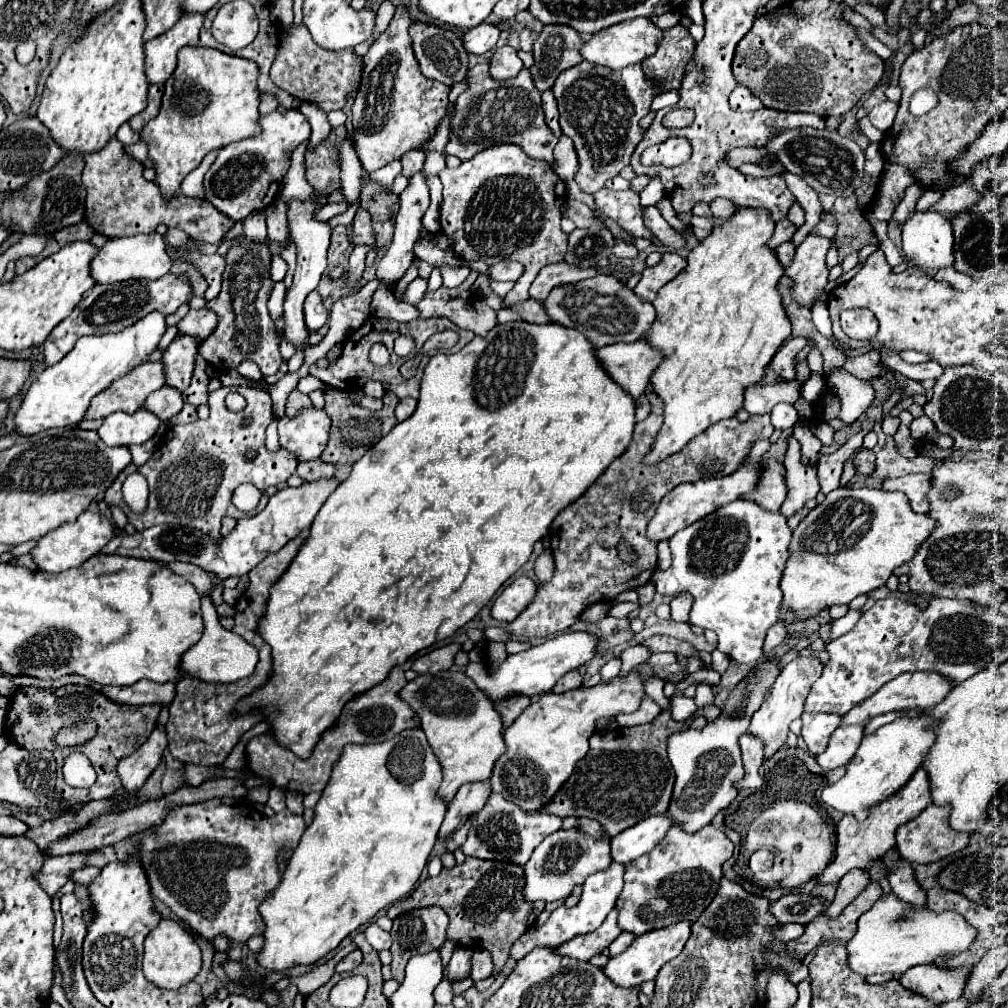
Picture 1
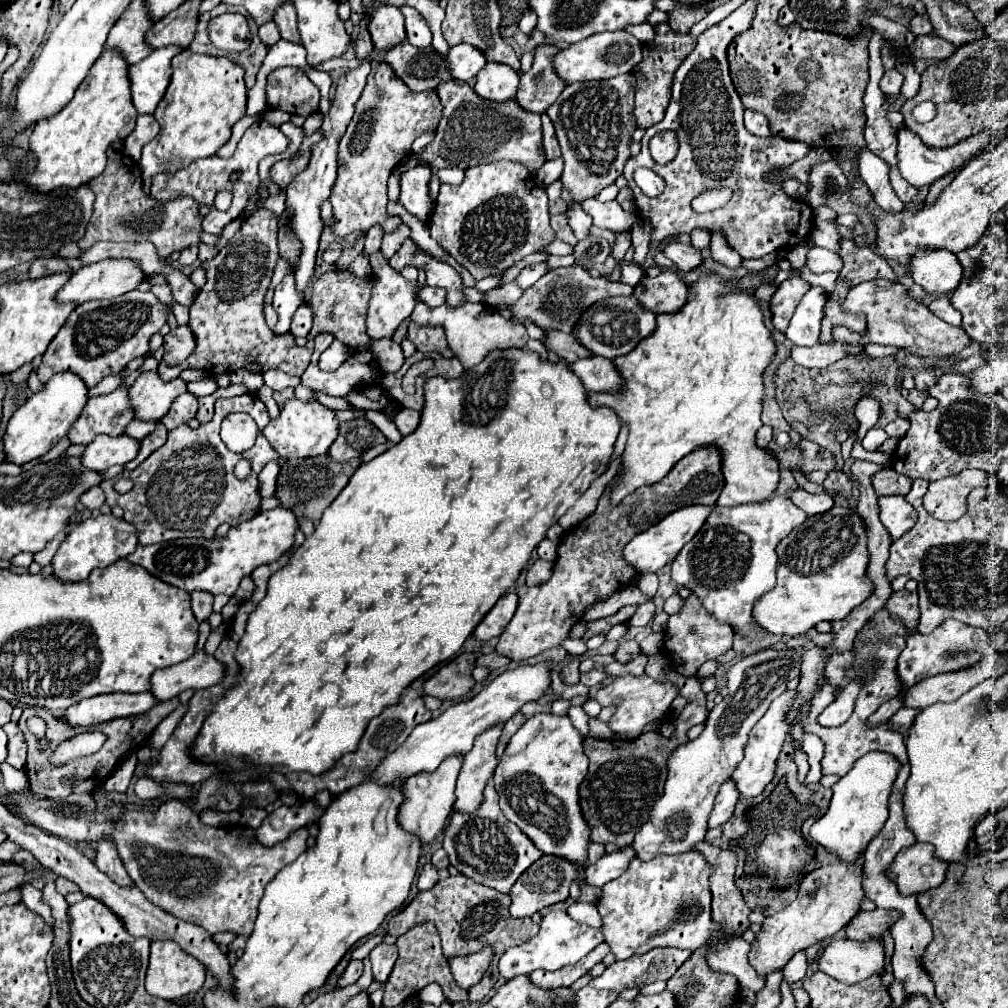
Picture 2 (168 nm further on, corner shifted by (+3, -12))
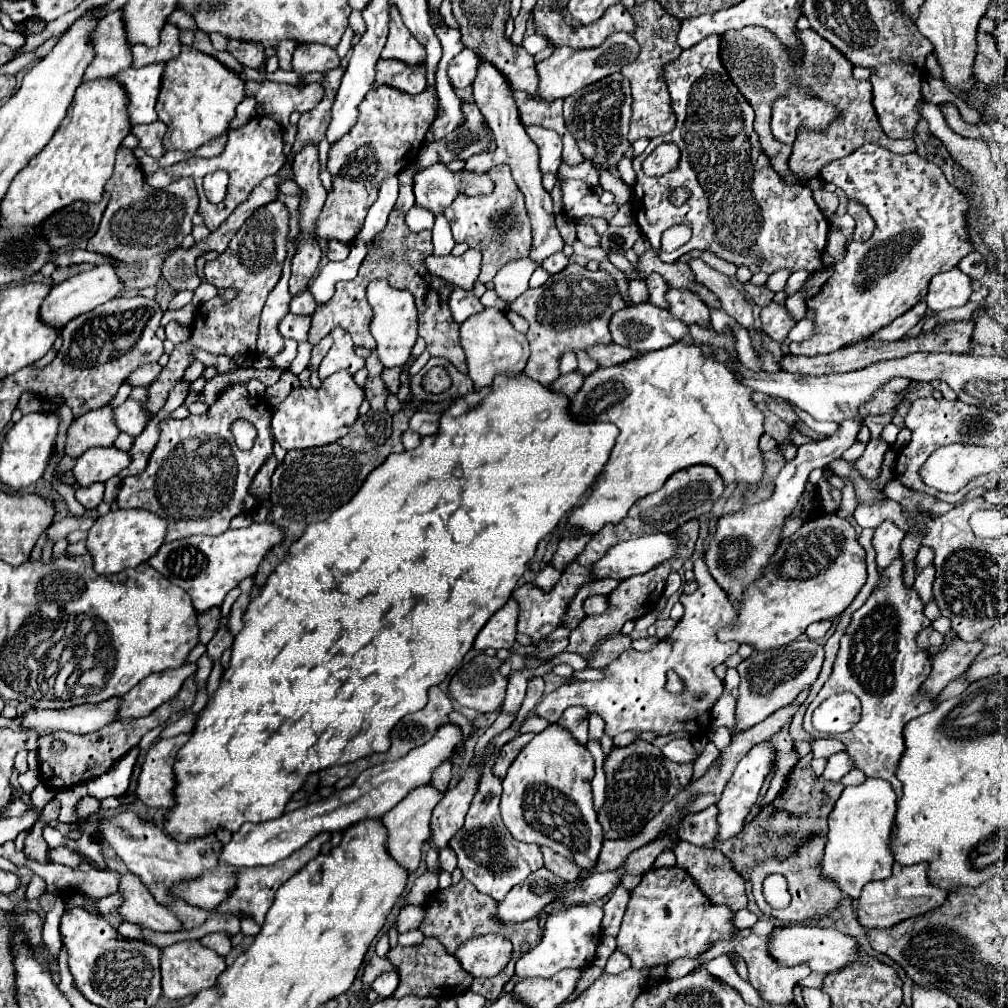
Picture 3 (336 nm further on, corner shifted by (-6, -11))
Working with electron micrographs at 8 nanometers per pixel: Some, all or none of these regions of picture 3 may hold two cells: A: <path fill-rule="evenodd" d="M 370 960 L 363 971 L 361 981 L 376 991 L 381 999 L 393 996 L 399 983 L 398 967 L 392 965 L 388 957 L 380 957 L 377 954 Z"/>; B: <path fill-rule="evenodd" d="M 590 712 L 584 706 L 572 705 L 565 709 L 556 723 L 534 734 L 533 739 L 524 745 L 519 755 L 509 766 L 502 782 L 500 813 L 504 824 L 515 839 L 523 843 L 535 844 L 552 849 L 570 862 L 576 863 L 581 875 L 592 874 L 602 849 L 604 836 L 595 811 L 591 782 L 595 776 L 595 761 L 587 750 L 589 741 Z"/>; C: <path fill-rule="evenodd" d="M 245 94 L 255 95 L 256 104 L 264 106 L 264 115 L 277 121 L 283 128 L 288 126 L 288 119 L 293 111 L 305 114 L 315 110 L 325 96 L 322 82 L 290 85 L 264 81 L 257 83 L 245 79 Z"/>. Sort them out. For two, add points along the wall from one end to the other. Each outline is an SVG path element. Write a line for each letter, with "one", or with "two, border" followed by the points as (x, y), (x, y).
A: two, border (397, 970), (391, 969), (381, 972), (369, 986)
B: two, border (556, 723), (564, 726), (585, 746)
C: one

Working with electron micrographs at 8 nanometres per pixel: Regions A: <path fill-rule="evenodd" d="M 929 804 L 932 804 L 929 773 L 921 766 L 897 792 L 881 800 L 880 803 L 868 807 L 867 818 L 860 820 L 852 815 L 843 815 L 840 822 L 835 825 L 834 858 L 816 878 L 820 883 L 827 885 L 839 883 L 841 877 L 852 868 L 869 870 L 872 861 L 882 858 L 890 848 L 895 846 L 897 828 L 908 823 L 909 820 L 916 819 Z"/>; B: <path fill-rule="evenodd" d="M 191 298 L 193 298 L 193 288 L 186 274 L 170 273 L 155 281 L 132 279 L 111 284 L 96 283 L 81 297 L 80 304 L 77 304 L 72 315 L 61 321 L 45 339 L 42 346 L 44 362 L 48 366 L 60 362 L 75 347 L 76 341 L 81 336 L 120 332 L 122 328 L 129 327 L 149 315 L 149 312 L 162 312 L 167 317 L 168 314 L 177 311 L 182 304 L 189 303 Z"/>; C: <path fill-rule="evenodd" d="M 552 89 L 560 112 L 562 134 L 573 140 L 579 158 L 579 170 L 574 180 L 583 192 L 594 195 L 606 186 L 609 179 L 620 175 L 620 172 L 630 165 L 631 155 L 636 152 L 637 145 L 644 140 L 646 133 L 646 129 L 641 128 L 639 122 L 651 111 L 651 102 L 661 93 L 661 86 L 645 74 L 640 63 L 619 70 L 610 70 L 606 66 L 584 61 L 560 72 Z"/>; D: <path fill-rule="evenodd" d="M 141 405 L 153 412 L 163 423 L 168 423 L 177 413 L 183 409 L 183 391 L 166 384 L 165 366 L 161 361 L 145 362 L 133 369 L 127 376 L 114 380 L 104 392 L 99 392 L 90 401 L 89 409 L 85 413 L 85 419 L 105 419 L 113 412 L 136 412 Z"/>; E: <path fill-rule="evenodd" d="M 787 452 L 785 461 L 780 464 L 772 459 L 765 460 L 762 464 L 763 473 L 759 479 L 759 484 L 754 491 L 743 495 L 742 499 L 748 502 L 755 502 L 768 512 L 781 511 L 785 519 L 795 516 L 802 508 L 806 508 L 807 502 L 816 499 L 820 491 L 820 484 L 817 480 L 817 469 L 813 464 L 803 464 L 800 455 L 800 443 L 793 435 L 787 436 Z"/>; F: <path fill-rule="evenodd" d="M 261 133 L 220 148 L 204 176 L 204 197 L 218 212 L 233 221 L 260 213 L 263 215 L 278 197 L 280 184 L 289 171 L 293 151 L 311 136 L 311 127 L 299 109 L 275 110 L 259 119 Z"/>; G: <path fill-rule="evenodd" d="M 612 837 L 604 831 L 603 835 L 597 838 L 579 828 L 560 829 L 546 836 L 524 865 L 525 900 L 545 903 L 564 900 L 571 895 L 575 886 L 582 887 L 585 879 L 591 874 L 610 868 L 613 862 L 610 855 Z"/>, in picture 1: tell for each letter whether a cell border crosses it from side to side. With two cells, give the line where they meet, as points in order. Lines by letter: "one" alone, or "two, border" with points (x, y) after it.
A: one
B: one
C: one
D: two, border (165, 384), (153, 391), (144, 400), (143, 404)
E: two, border (782, 464), (785, 470), (784, 481), (787, 493), (779, 508), (780, 510)
F: one
G: one

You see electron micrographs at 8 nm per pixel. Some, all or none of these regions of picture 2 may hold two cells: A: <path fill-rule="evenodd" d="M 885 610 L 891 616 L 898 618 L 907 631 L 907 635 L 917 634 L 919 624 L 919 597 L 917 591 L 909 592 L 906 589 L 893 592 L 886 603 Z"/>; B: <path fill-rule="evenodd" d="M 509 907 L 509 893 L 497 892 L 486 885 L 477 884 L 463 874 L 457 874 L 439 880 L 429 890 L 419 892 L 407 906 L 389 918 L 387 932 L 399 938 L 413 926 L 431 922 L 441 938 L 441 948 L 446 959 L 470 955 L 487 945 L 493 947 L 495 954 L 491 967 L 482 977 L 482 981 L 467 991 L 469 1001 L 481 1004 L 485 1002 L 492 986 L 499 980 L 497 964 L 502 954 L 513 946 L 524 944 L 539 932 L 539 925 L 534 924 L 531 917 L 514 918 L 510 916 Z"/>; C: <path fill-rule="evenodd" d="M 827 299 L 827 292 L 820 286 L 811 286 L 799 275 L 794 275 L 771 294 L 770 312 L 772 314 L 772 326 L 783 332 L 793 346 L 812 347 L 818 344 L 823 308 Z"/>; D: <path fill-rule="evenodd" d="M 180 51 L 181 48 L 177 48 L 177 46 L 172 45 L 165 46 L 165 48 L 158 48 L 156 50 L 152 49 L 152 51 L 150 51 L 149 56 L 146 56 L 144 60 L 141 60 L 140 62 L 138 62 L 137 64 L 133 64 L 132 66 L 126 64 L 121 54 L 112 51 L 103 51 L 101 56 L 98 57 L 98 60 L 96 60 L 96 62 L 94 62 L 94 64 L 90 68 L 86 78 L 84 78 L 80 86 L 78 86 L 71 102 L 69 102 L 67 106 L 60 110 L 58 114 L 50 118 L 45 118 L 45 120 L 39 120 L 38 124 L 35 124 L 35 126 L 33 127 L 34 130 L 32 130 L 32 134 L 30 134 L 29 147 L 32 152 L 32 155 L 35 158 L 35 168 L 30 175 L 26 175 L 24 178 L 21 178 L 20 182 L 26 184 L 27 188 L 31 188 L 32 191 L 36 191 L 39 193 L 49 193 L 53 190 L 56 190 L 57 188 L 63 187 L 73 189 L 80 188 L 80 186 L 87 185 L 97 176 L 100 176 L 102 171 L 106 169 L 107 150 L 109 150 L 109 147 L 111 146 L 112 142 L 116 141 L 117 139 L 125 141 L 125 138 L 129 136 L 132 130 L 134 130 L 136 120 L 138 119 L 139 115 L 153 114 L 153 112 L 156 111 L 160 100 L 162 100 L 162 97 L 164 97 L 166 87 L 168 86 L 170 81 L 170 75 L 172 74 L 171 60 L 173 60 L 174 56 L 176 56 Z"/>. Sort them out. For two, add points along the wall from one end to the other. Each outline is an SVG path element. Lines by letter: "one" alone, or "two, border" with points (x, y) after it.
A: one
B: one
C: two, border (811, 286), (795, 306), (784, 332)
D: two, border (129, 66), (127, 68), (127, 78), (130, 98), (133, 107), (139, 114)

